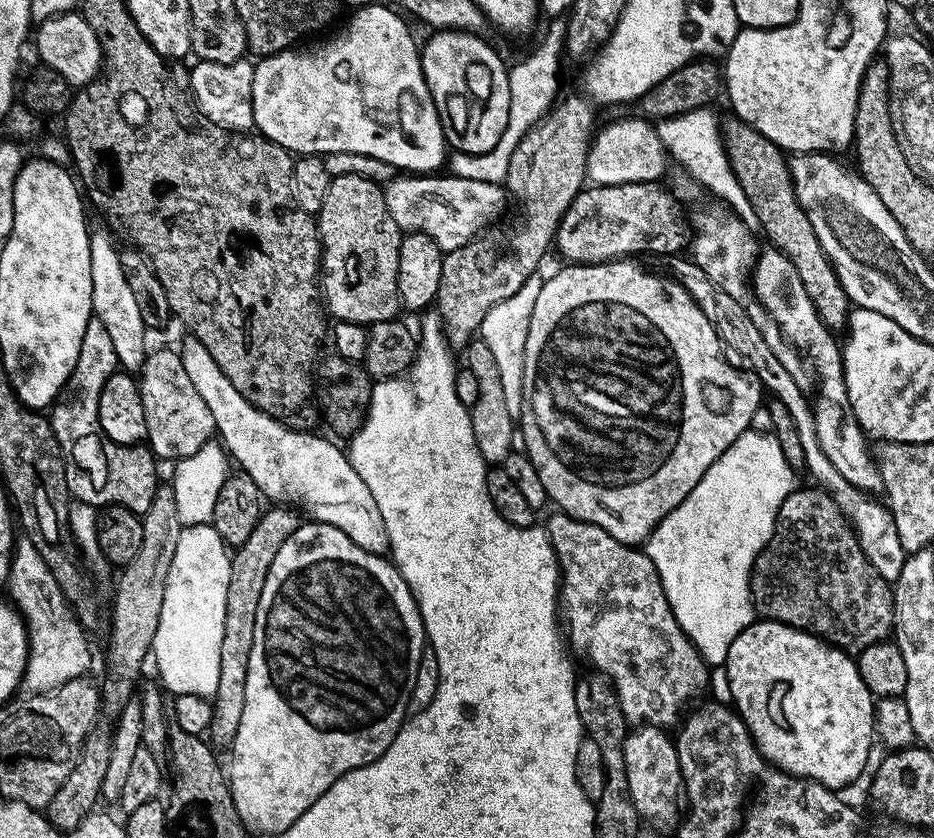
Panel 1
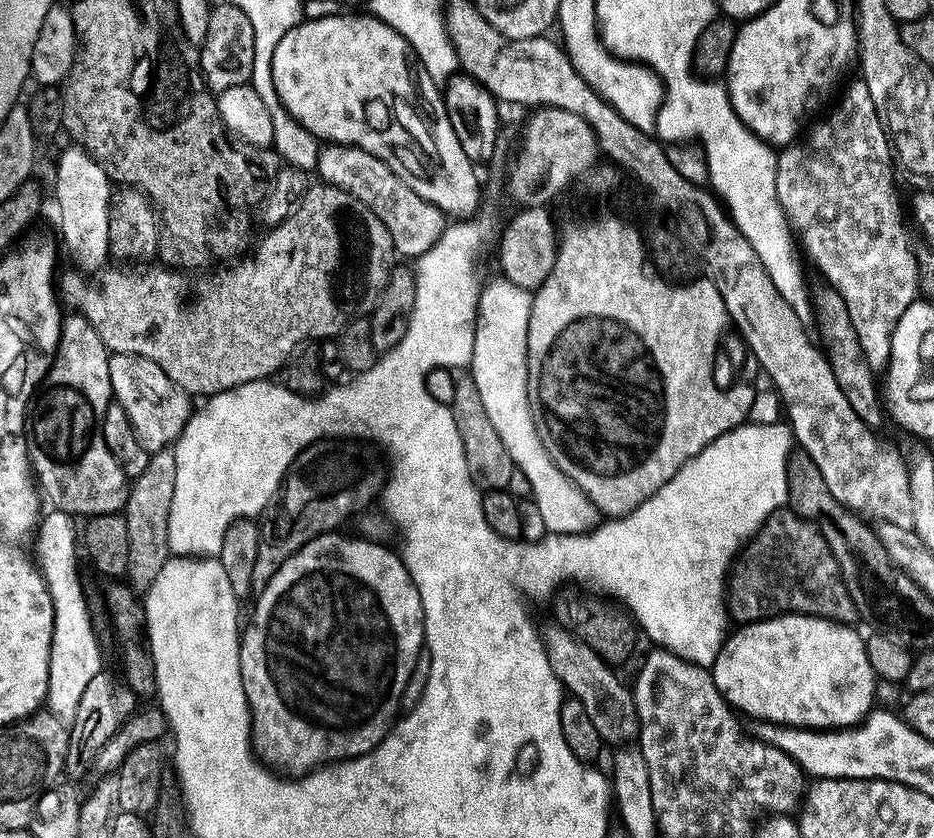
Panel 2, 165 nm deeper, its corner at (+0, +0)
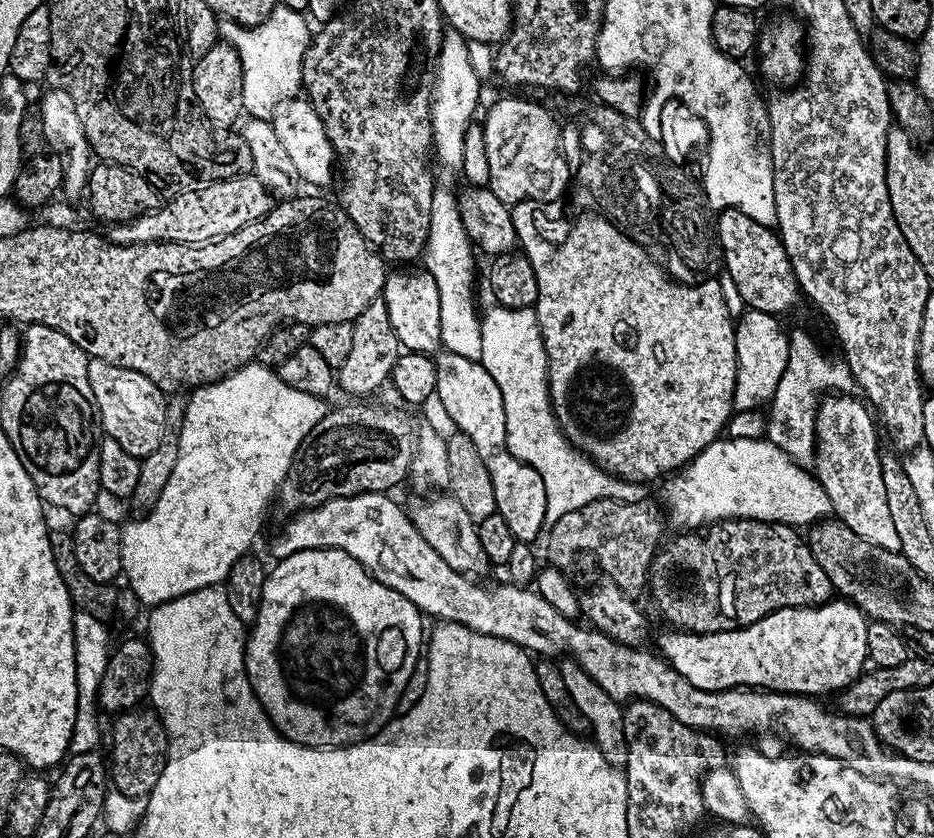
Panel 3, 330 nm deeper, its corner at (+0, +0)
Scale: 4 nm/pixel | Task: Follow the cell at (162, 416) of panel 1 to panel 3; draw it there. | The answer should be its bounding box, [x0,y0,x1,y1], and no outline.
[88,359,168,458]

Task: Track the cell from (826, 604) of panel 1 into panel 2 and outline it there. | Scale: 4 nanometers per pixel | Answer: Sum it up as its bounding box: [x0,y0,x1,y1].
[726,506,858,626]

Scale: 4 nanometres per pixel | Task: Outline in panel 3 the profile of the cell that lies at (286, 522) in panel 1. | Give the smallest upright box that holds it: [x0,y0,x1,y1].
[278,402,414,510]

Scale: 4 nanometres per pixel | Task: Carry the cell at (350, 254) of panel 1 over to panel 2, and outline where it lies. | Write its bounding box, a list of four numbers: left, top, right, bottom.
[58,183,394,398]

